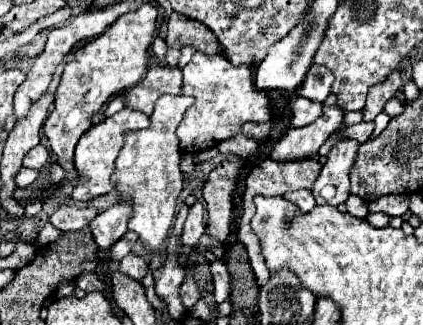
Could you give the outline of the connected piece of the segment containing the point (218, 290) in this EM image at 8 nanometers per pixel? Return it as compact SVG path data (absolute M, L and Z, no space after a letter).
M215 259L215 261L209 263L209 271L211 271L211 277L213 277L215 301L217 303L227 301L227 297L229 297L229 273L227 273L225 263L221 259Z

